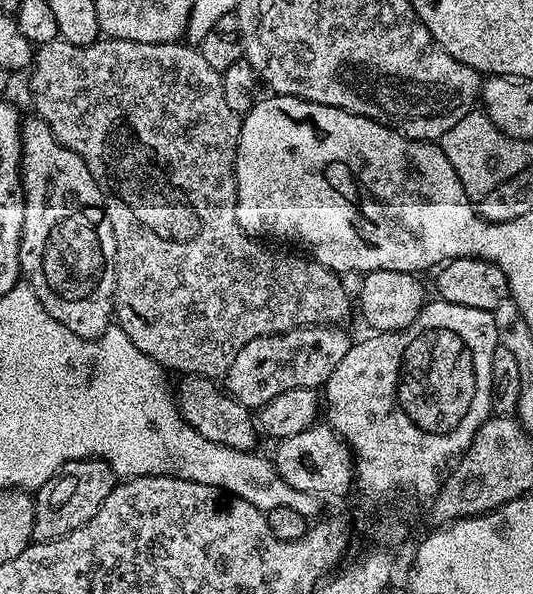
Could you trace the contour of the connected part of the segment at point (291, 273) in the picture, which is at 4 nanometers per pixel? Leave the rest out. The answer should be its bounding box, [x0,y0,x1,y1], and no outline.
[28,37,354,380]

